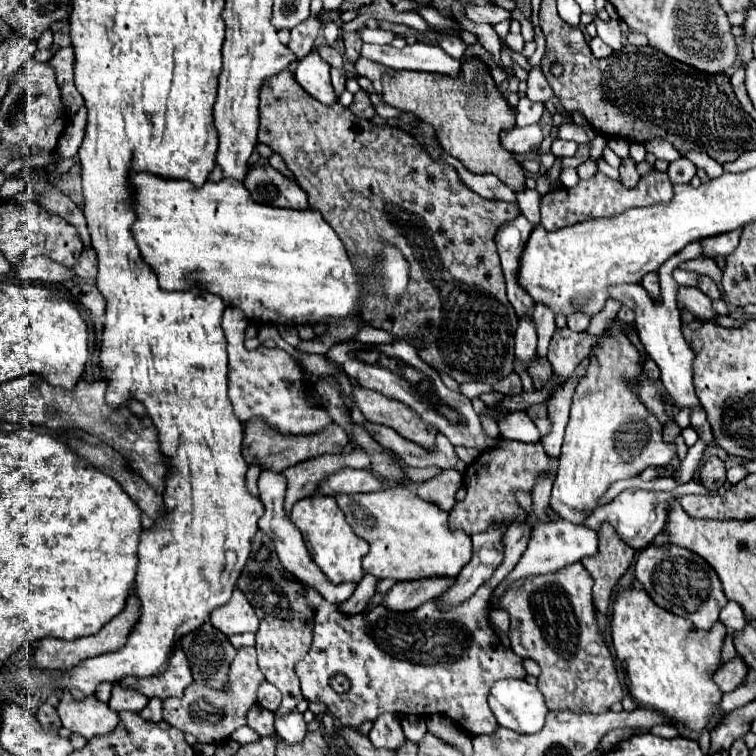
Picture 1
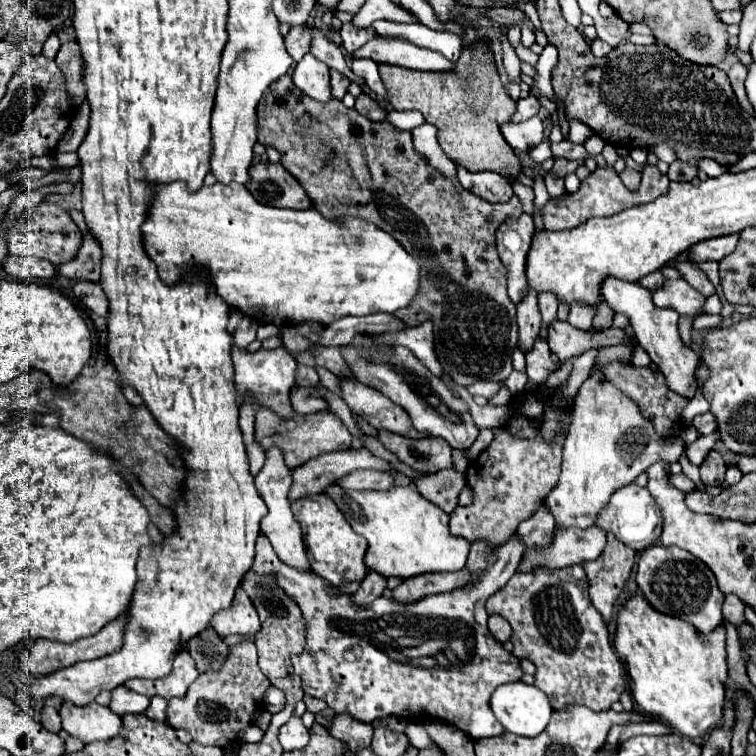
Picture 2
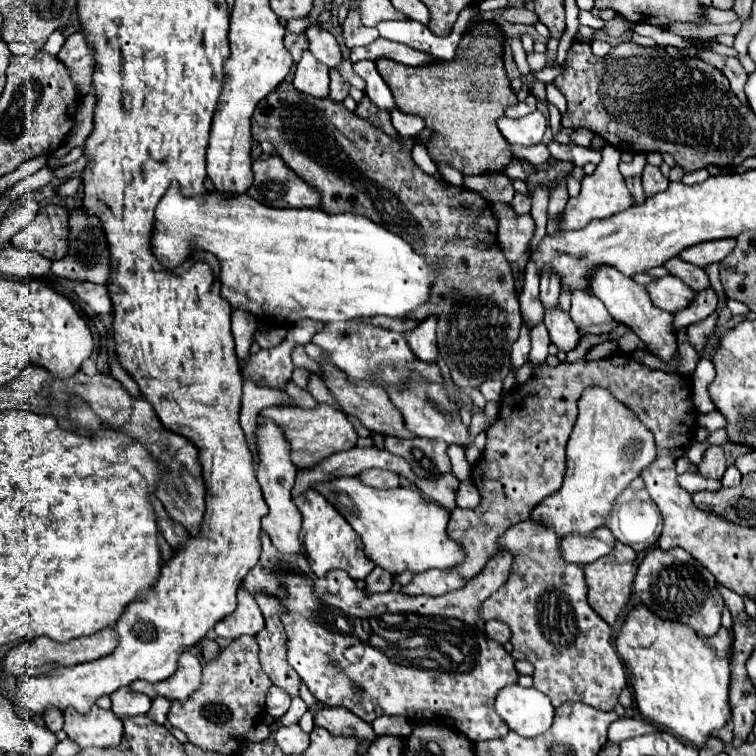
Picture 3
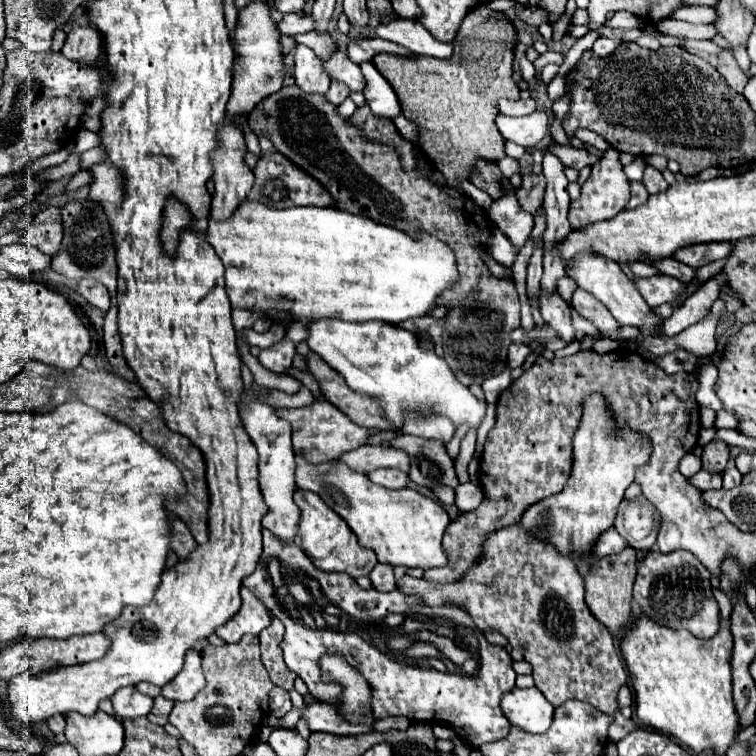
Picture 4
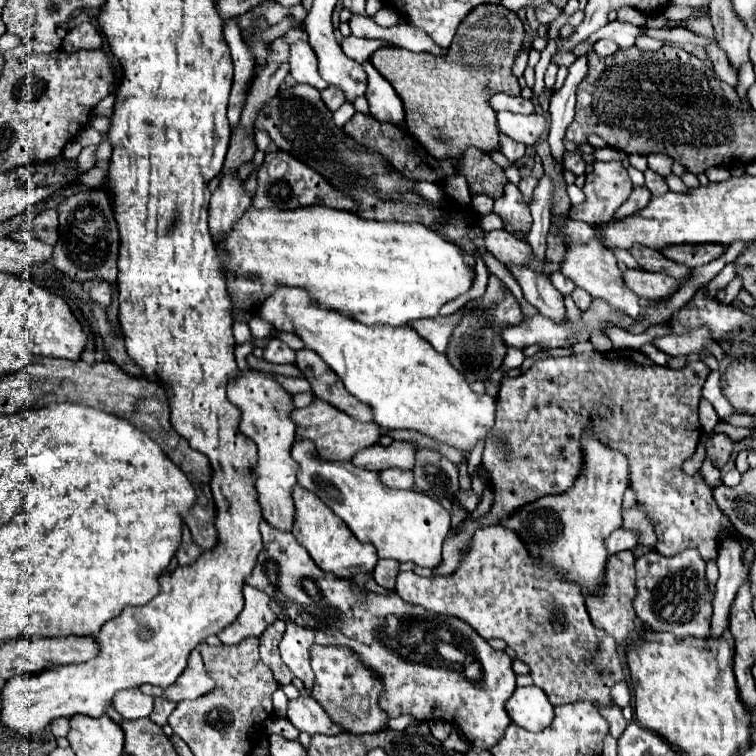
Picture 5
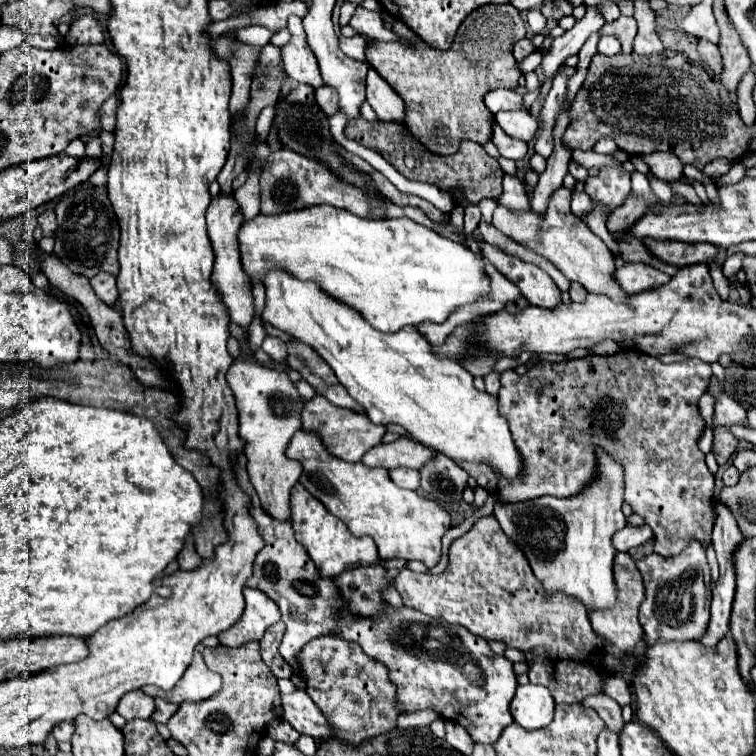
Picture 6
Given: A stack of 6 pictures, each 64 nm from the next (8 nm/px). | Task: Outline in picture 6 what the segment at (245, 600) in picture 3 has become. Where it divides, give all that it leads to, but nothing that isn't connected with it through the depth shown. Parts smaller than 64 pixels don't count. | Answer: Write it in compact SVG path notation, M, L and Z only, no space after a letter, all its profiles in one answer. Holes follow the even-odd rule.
M246 586L244 598L246 598L246 610L244 610L242 618L232 628L218 634L220 644L236 648L246 642L260 640L264 636L266 628L280 620L278 606L264 592Z

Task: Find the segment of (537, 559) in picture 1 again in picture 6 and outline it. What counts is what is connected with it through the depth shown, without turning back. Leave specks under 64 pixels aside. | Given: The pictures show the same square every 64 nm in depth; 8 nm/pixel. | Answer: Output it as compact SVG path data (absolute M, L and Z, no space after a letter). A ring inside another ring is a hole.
M626 524L622 530L618 530L618 534L614 534L614 546L620 552L626 552L630 548L642 546L648 540L652 540L652 530L648 524L644 526L630 526Z

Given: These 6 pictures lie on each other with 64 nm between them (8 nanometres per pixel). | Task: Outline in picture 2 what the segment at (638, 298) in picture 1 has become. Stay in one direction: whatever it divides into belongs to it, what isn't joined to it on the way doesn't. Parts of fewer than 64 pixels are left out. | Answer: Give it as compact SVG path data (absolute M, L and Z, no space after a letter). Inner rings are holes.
M606 276L600 284L600 294L602 294L602 300L614 310L614 314L626 314L628 316L628 320L632 322L638 344L648 352L652 362L666 376L668 386L674 392L686 394L688 398L692 398L694 388L696 388L694 370L696 370L700 358L696 356L696 352L692 352L690 348L686 348L682 344L680 334L678 334L678 326L676 326L678 314L674 310L662 310L662 308L654 306L650 290L642 288L638 282L628 282L628 280L620 280L614 276ZM711 412L699 414L694 418L692 424L694 424L694 428L696 428L700 434L712 434L712 432L718 428L718 422L716 422L716 418L714 418Z

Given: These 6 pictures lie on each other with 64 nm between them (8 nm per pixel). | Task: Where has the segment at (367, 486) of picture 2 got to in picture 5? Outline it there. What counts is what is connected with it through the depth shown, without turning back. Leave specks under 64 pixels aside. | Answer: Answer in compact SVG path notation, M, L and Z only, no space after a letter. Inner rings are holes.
M384 470L380 472L382 482L386 482L390 488L412 488L414 486L414 474L410 470Z

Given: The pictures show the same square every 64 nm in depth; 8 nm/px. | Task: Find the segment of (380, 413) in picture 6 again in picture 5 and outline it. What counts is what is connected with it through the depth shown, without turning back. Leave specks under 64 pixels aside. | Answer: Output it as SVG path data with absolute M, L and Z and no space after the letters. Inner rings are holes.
M278 286L260 306L260 318L270 322L276 330L298 334L306 348L318 350L318 356L338 374L344 388L372 408L374 422L382 428L412 428L462 454L472 452L480 440L486 442L494 430L494 398L476 394L466 376L450 364L446 354L438 354L432 344L410 326L388 328L360 324L338 310L314 306L306 288L292 286Z

